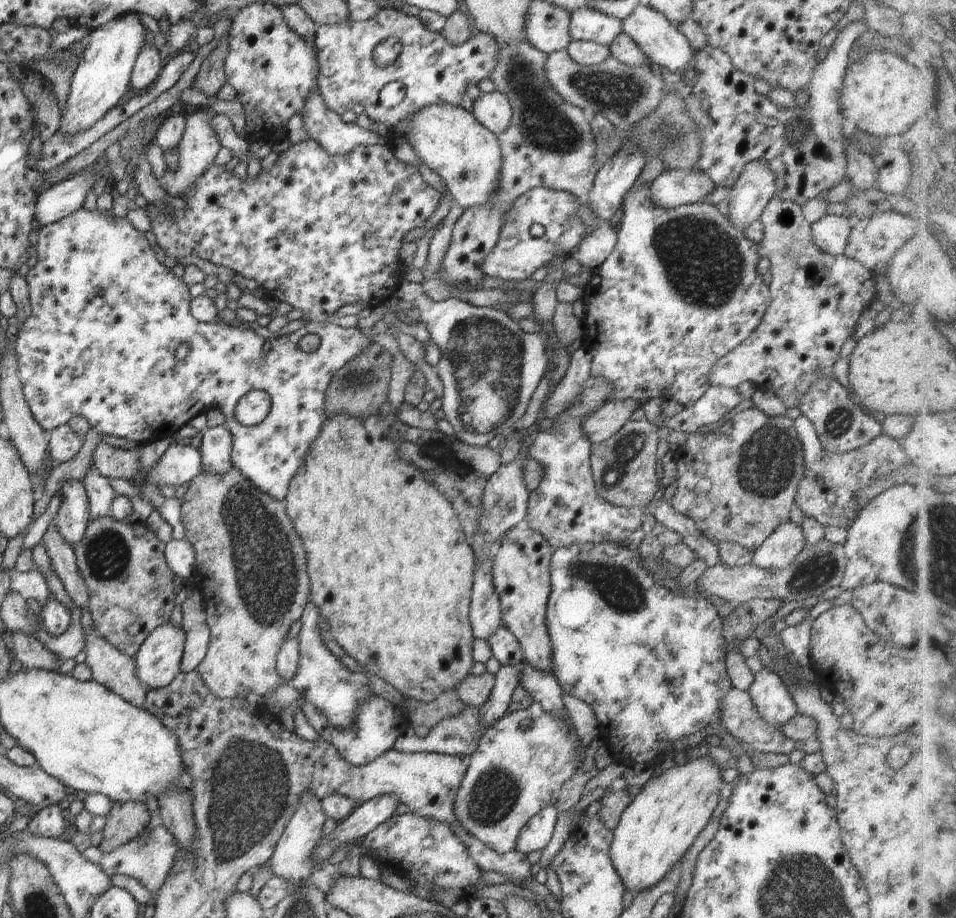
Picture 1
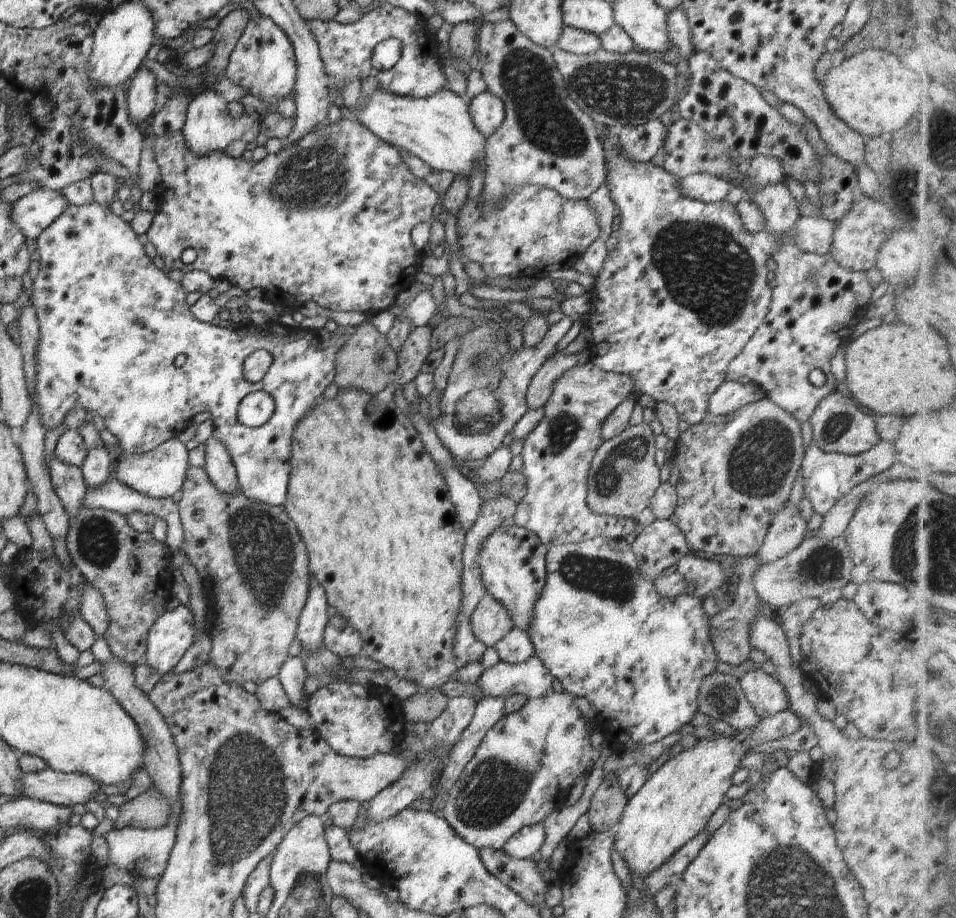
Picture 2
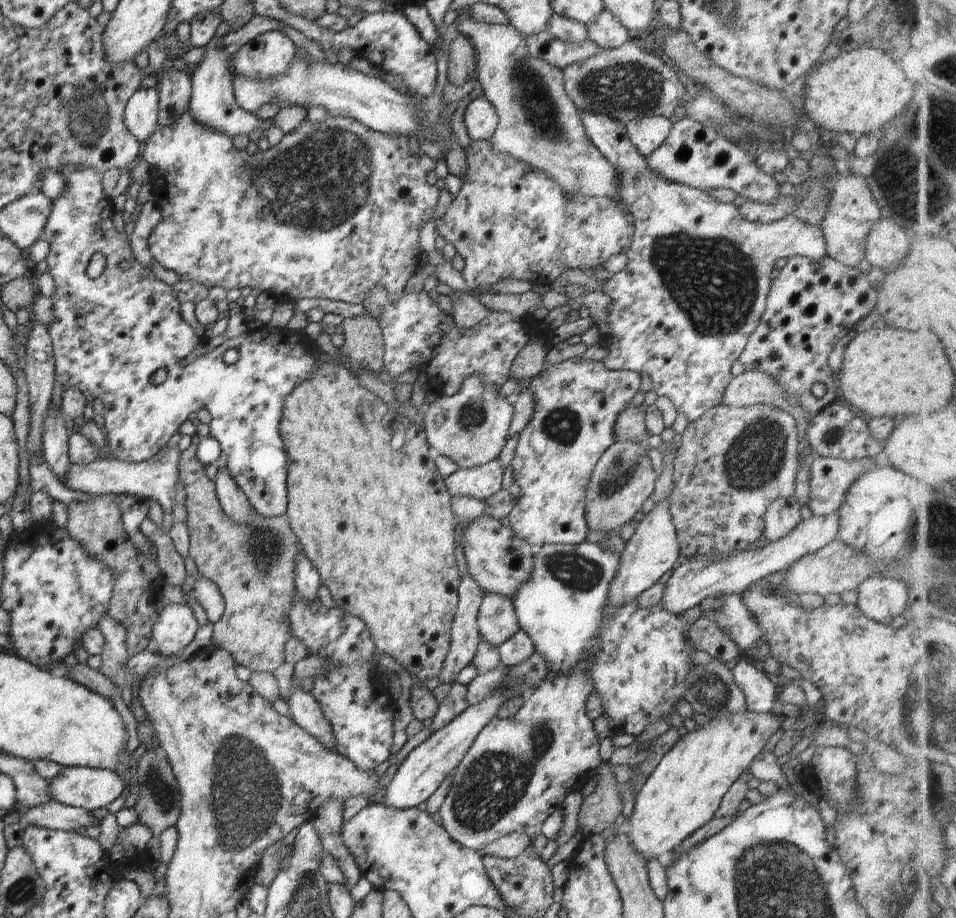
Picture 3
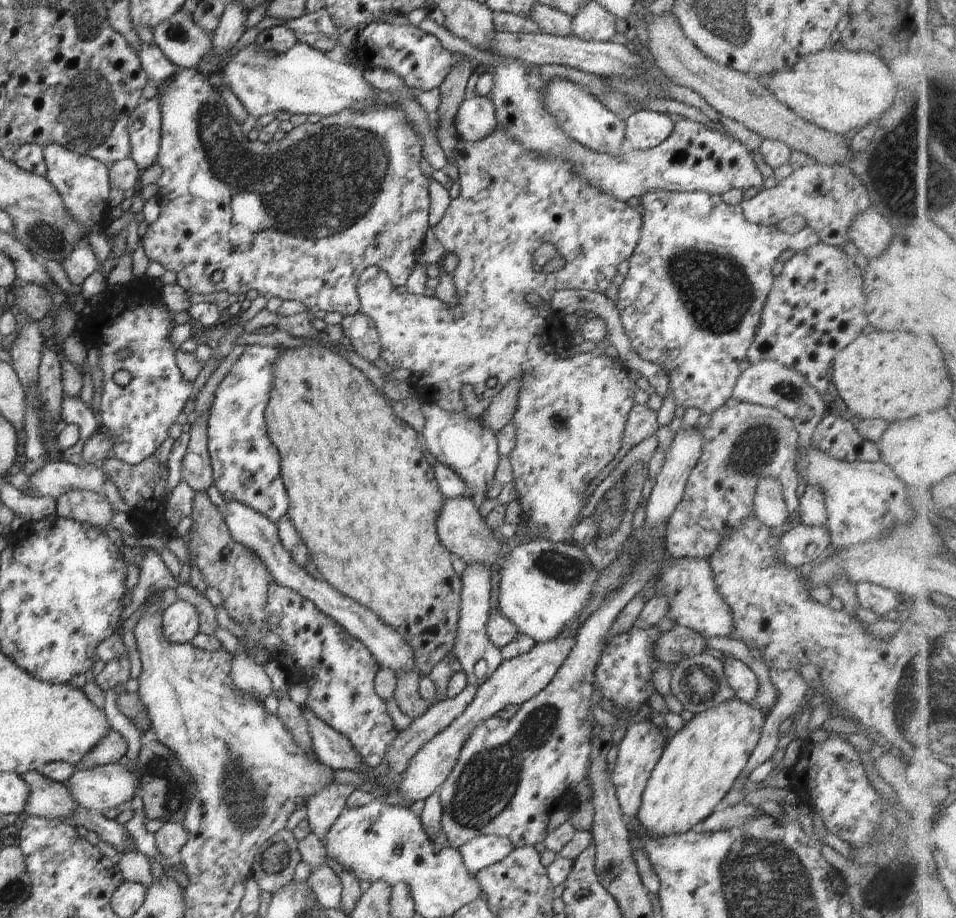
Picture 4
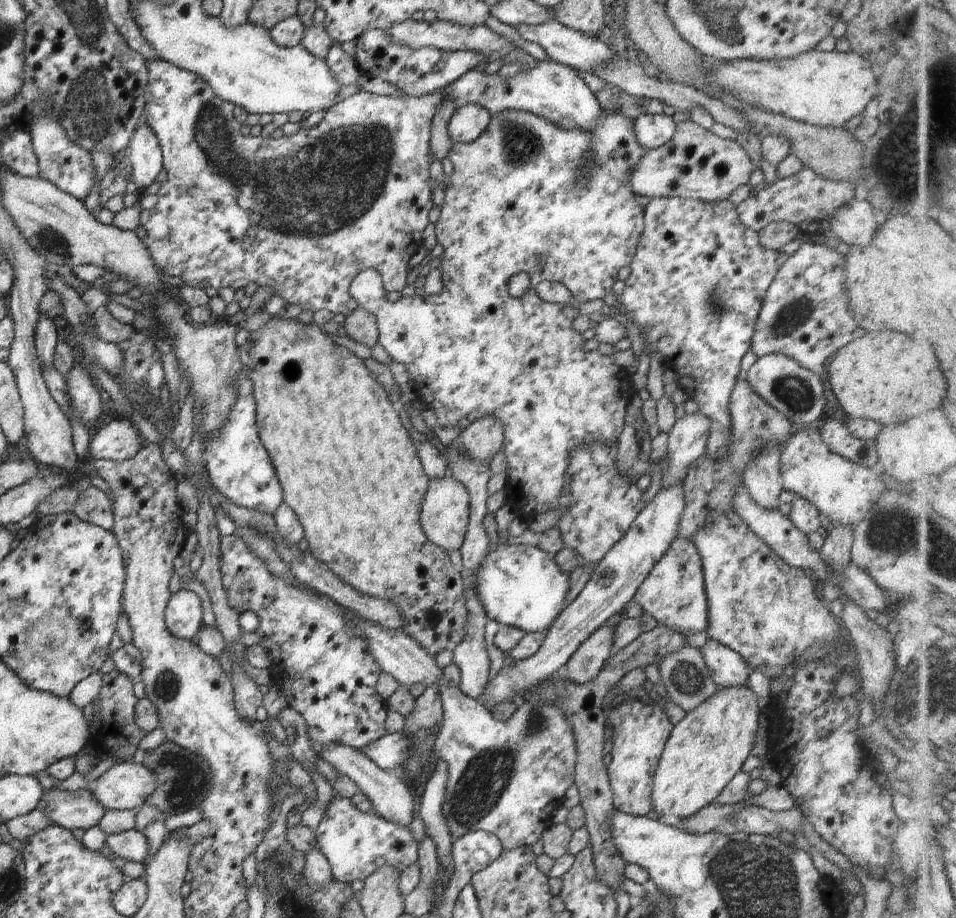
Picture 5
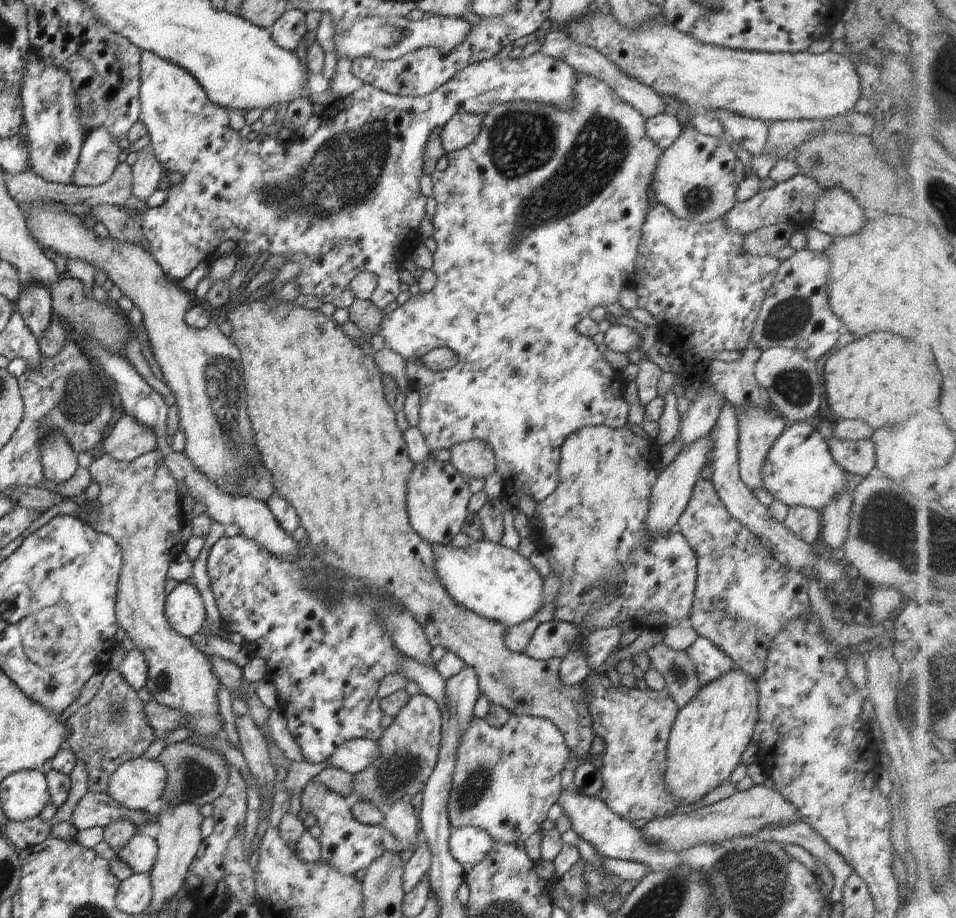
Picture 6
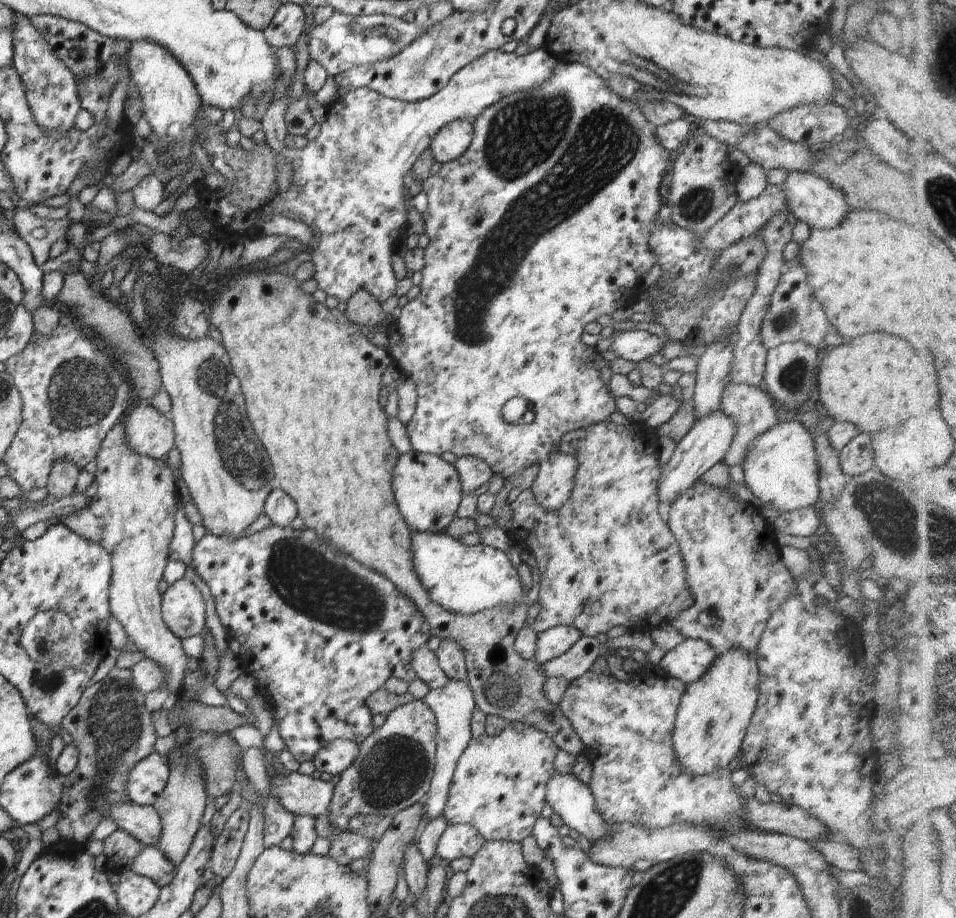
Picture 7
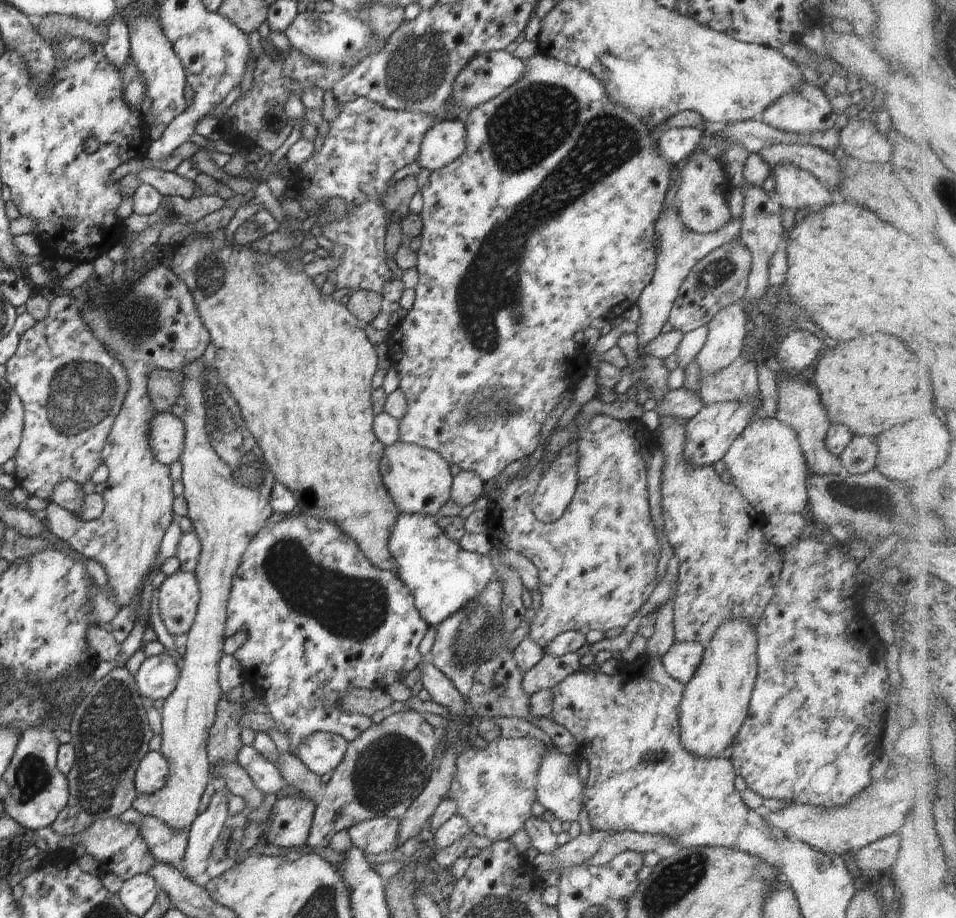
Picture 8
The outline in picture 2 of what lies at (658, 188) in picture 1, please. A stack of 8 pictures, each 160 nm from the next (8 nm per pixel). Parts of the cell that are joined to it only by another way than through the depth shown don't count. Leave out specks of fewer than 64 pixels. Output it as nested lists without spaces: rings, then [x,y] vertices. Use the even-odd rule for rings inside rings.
[[[706,172],[690,174],[685,178],[676,178],[676,180],[678,180],[684,196],[688,196],[690,200],[704,203],[723,202],[734,188],[731,182],[711,176]]]

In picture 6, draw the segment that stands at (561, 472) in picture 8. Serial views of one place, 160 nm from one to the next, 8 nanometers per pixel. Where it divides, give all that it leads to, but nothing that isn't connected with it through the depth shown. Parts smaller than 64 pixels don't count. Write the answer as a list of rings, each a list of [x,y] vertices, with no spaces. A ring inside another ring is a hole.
[[[575,71],[575,75],[575,99],[571,111],[536,101],[514,101],[496,105],[484,115],[485,119],[481,122],[476,140],[460,150],[447,154],[446,170],[434,171],[431,174],[433,198],[437,202],[435,215],[431,219],[435,228],[433,238],[436,241],[431,270],[436,274],[436,284],[428,292],[412,295],[394,312],[382,313],[382,329],[378,332],[384,337],[385,347],[404,358],[407,377],[420,394],[420,422],[417,428],[420,428],[430,452],[444,449],[450,451],[456,444],[472,438],[484,440],[494,450],[496,471],[504,480],[508,480],[510,492],[514,492],[515,485],[516,494],[528,494],[536,502],[548,498],[559,485],[561,446],[567,436],[590,426],[608,426],[612,430],[628,426],[630,405],[624,398],[627,381],[608,364],[592,337],[576,331],[576,323],[586,318],[595,306],[614,304],[618,300],[620,290],[629,285],[627,277],[629,271],[636,268],[641,230],[650,210],[648,191],[652,188],[655,170],[663,153],[646,132],[646,118],[624,102],[608,83],[595,76],[585,75],[582,71]],[[444,347],[455,352],[455,365],[443,371],[426,368],[422,362],[424,353]]]

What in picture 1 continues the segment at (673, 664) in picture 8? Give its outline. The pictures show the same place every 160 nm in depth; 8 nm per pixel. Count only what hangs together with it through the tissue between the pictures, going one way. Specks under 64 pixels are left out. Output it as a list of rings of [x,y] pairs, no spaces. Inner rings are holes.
[[[766,666],[753,674],[753,681],[747,693],[759,715],[778,730],[782,723],[788,722],[789,718],[798,713],[798,707],[785,689],[781,676]]]

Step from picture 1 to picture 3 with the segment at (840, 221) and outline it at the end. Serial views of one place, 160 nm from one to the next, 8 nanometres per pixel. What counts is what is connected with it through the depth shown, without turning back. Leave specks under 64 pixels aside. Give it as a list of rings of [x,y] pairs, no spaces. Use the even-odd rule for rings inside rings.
[[[587,109],[579,112],[579,118],[590,143],[610,162],[610,165],[619,174],[619,180],[621,181],[619,198],[628,205],[628,216],[634,228],[632,243],[625,253],[628,257],[626,268],[614,274],[602,288],[602,292],[611,299],[607,319],[610,330],[608,334],[608,336],[610,336],[610,344],[606,345],[608,355],[602,362],[605,368],[611,369],[612,371],[633,371],[638,374],[647,373],[652,379],[652,390],[657,393],[658,397],[668,398],[668,400],[674,404],[676,411],[679,414],[684,414],[689,422],[699,420],[700,416],[703,416],[708,410],[723,405],[723,395],[728,384],[734,378],[731,373],[731,367],[736,360],[739,360],[740,354],[744,351],[750,336],[756,331],[764,315],[767,297],[772,287],[770,275],[774,270],[773,267],[776,260],[783,257],[794,257],[795,255],[821,260],[827,252],[824,234],[818,225],[810,225],[806,222],[802,223],[793,215],[786,216],[784,219],[775,221],[774,223],[759,224],[749,222],[740,215],[739,208],[736,208],[732,203],[720,203],[710,196],[710,194],[707,194],[706,191],[671,181],[664,181],[659,175],[652,172],[647,166],[644,156],[636,151],[636,148],[628,139],[625,124],[620,120],[613,120],[606,114],[594,113]]]

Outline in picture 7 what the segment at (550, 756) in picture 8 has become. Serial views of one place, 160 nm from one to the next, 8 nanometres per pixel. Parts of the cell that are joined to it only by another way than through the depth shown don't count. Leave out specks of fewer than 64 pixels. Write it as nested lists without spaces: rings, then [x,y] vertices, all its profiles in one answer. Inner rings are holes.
[[[572,772],[552,775],[546,785],[545,801],[568,828],[584,834],[590,842],[612,833],[608,832],[608,824],[596,812],[589,786]]]

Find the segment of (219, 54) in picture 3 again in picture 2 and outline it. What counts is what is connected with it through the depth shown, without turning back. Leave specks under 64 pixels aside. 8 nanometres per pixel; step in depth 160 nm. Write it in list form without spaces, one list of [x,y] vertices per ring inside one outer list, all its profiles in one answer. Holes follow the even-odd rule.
[[[202,86],[191,94],[192,100],[187,109],[185,126],[181,131],[188,150],[192,150],[198,156],[204,156],[208,152],[224,151],[233,141],[248,144],[256,140],[260,133],[260,122],[245,112],[238,118],[230,118],[228,103],[210,87]]]

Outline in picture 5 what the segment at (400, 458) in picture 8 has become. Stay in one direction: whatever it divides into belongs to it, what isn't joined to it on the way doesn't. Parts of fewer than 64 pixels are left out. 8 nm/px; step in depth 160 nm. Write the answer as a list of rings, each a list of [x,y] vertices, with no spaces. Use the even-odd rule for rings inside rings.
[[[452,476],[438,478],[438,480],[430,479],[428,490],[424,494],[422,510],[420,510],[420,526],[422,526],[424,536],[430,542],[448,552],[460,550],[464,540],[466,540],[469,524],[469,507],[468,492],[458,480],[454,480]]]

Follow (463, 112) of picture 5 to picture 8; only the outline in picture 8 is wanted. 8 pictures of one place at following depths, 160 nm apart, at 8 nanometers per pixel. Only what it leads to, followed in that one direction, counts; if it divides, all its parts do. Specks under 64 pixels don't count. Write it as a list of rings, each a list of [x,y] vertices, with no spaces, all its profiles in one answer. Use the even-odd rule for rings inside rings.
[[[463,118],[436,121],[421,140],[416,160],[419,170],[437,171],[455,161],[465,151],[465,132]]]

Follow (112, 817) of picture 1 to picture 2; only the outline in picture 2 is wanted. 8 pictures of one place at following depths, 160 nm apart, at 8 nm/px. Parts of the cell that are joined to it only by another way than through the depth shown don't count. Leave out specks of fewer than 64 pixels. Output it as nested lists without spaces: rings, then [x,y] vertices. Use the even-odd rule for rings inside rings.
[[[152,784],[144,794],[122,804],[118,810],[119,816],[114,821],[114,830],[162,828],[168,825],[170,804]]]

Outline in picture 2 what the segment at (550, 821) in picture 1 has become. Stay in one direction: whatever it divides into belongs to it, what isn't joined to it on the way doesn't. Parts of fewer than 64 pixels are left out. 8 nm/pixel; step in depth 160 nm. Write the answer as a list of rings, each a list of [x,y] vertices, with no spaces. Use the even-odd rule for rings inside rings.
[[[544,821],[516,832],[516,835],[504,844],[502,851],[514,859],[530,859],[538,850],[541,851],[546,840]]]

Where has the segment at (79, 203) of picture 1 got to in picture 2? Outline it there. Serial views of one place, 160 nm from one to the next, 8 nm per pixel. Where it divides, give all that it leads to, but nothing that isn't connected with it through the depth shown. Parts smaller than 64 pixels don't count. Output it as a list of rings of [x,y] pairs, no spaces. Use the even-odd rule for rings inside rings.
[[[36,189],[12,203],[10,220],[32,244],[70,206],[60,190]]]

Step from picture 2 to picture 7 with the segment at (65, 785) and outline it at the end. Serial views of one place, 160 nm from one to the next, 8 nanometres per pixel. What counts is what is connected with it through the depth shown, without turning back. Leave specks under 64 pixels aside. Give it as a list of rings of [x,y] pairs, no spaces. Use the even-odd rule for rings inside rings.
[[[154,752],[141,760],[129,772],[126,792],[132,803],[154,805],[169,779],[166,757]]]

